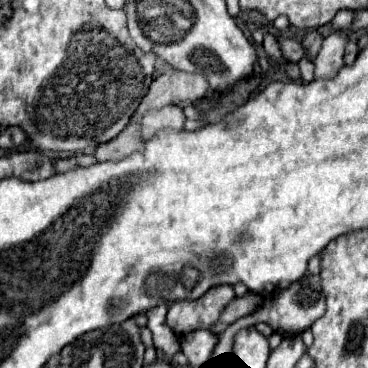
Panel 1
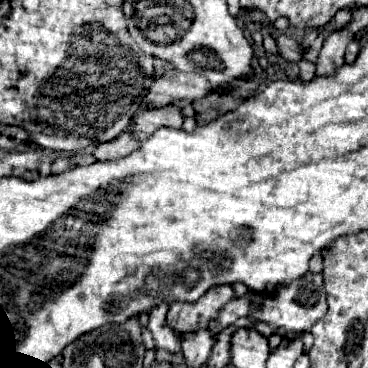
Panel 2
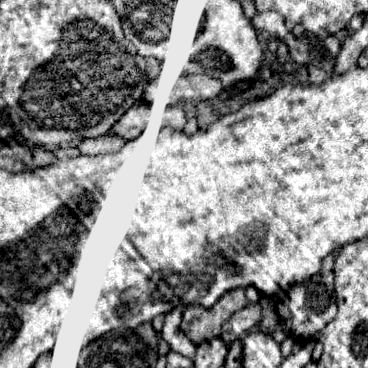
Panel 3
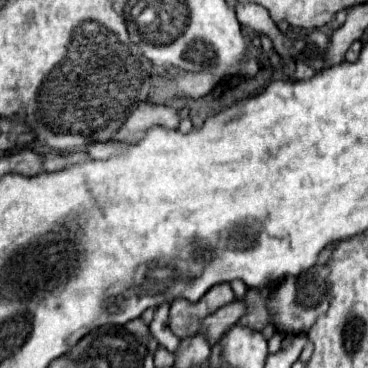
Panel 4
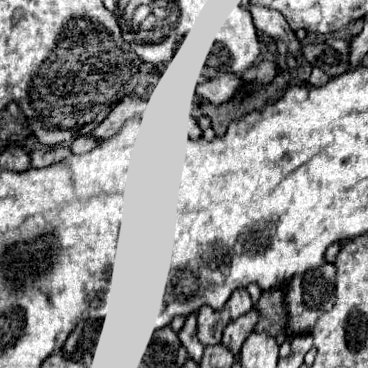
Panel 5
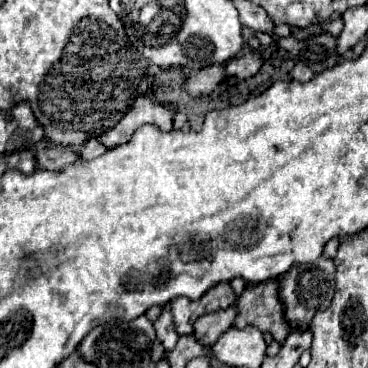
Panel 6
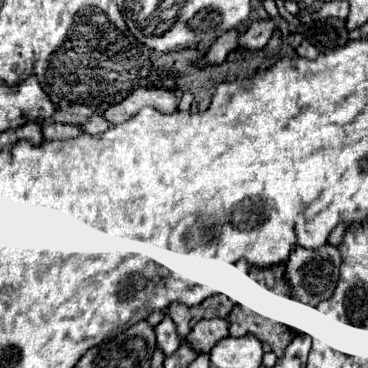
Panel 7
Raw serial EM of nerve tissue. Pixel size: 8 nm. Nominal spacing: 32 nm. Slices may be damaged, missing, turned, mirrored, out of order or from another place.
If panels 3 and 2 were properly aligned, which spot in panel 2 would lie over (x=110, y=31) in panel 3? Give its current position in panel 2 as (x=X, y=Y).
(x=116, y=33)

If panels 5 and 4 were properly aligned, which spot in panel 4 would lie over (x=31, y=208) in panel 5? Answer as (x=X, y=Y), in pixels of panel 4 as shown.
(x=44, y=212)

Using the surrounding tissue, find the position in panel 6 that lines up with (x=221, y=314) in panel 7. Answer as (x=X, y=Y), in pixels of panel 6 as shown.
(x=224, y=306)

